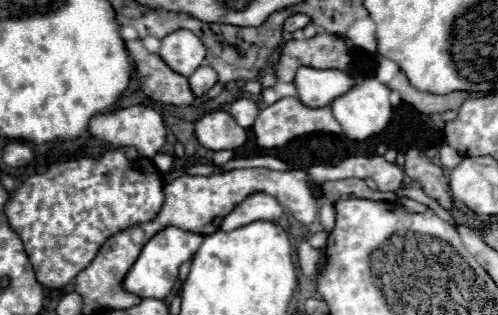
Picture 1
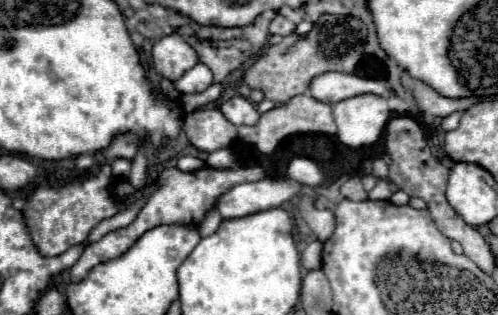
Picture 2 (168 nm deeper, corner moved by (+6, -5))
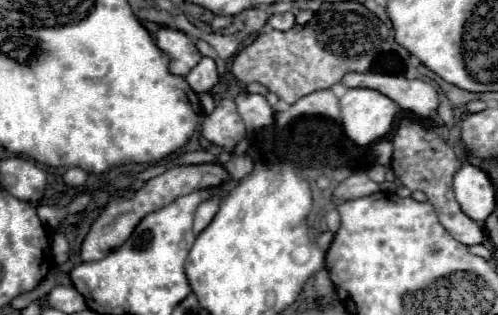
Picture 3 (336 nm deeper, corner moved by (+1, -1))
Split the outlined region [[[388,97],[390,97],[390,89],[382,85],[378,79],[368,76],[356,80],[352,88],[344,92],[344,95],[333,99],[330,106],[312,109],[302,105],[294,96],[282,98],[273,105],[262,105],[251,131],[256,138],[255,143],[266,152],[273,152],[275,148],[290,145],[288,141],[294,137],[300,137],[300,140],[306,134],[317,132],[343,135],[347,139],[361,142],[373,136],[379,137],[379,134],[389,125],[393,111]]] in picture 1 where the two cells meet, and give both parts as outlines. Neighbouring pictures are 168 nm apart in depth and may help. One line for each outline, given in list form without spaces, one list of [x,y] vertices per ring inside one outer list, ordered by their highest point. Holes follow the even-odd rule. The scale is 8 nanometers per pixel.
[[[368,76],[356,80],[349,91],[330,103],[333,115],[342,127],[342,135],[357,142],[365,141],[373,136],[379,137],[393,117],[388,97],[390,97],[390,89],[382,85],[378,79]]]
[[[294,96],[282,98],[273,103],[273,105],[262,105],[251,131],[256,138],[255,143],[266,152],[273,152],[275,148],[290,145],[290,142],[288,142],[290,139],[300,137],[300,140],[309,133],[333,133],[338,136],[343,134],[342,127],[340,127],[338,121],[336,121],[330,106],[312,109],[311,107],[302,105],[300,100]]]

